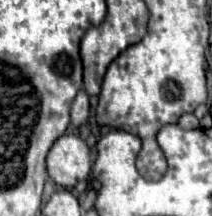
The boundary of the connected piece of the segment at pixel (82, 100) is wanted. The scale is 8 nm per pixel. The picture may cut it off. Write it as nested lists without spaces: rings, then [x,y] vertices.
[[[79,90],[71,106],[71,124],[81,126],[87,122],[87,118],[89,118],[89,96],[85,90]]]

